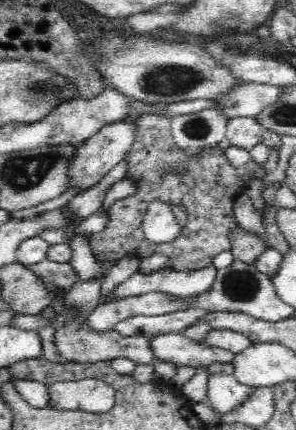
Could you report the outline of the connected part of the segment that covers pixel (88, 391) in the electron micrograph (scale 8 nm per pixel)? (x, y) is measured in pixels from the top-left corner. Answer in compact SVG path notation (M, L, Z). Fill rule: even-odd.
M78 379L54 383L48 387L48 407L58 410L82 410L106 413L115 404L116 392L100 379Z

